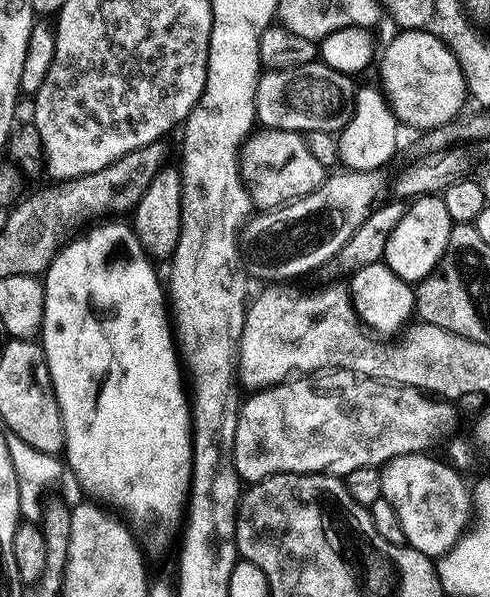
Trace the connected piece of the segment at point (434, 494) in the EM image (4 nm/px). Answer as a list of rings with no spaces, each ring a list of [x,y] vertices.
[[[424,453],[399,455],[383,464],[380,471],[383,498],[394,505],[407,546],[429,557],[441,557],[469,530],[474,515],[474,495],[460,480],[461,472],[447,462],[427,459]]]

